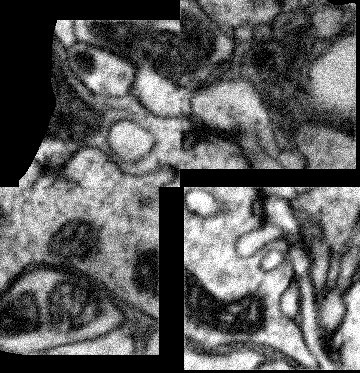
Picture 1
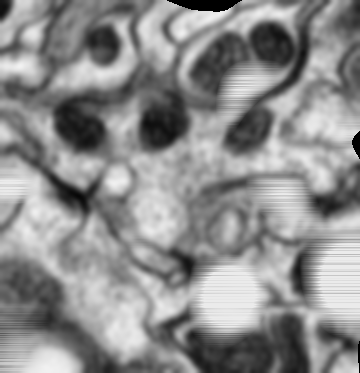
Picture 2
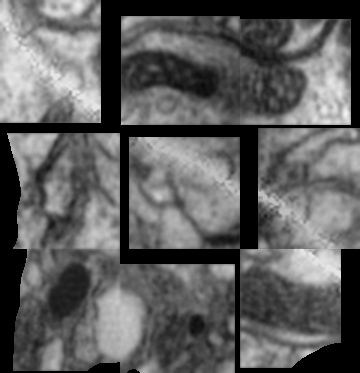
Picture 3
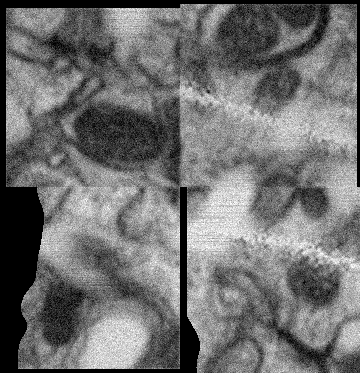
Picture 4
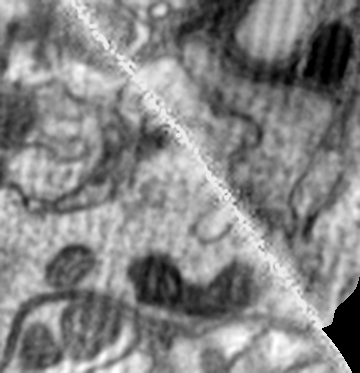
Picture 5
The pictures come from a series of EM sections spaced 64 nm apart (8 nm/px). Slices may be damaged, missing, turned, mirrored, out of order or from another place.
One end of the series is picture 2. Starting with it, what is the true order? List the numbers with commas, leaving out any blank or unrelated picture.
2, 4, 5, 1, 3

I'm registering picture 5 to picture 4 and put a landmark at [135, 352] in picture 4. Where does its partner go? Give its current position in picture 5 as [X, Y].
[262, 5]

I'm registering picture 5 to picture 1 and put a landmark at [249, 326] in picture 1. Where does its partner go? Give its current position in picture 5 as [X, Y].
[233, 303]

